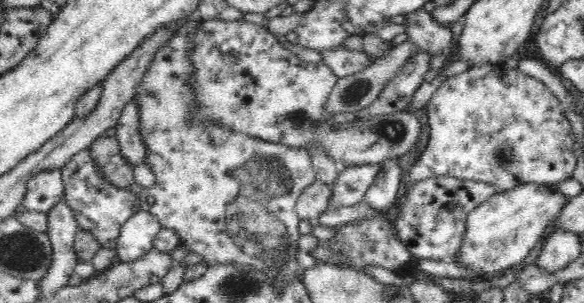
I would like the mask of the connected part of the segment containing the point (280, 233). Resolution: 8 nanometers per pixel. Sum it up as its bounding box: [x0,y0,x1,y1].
[135,17,316,286]

